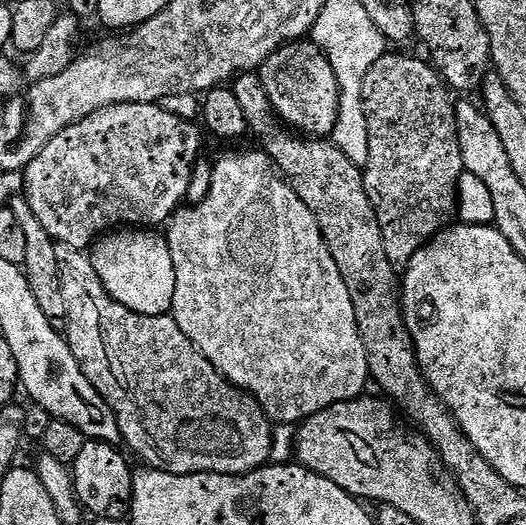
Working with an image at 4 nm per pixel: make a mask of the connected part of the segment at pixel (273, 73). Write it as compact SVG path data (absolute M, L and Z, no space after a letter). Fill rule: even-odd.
M309 39L291 40L271 54L260 69L270 104L285 127L307 138L326 138L334 131L340 92L328 58Z

